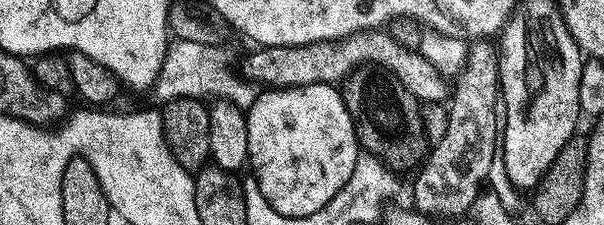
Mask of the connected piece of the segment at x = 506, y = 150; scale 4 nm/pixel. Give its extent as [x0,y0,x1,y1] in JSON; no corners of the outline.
[502,28,585,191]

